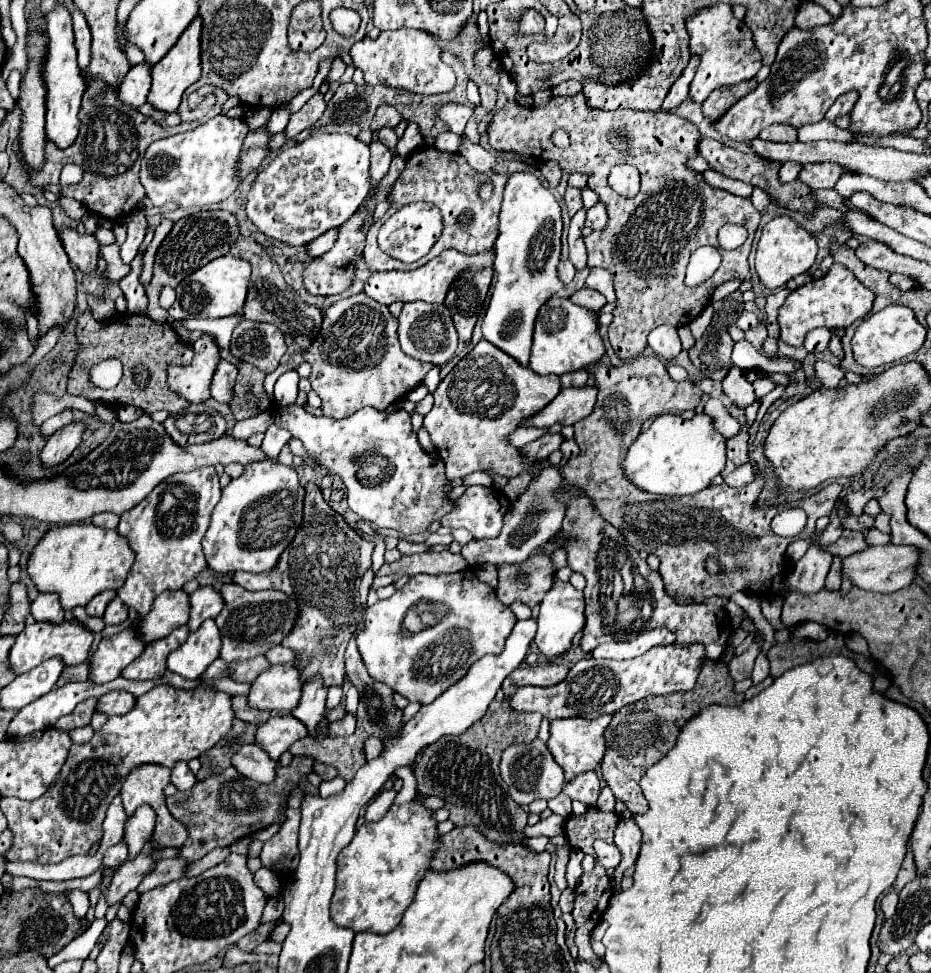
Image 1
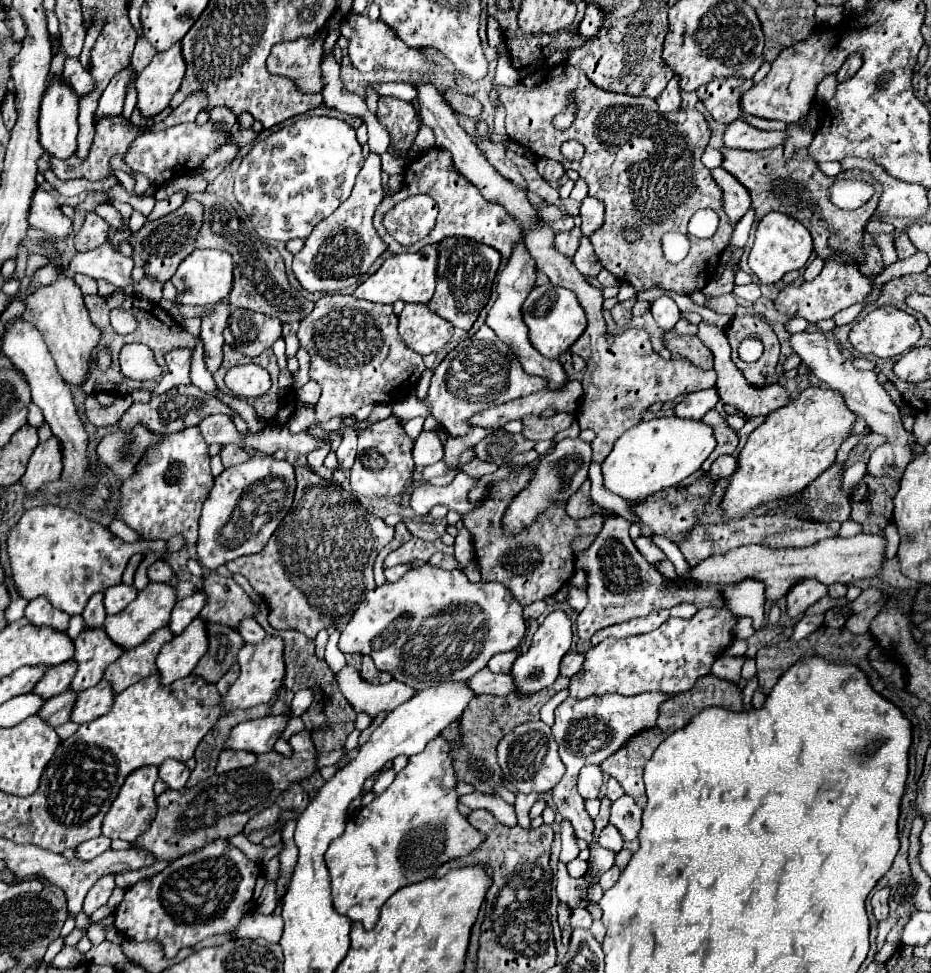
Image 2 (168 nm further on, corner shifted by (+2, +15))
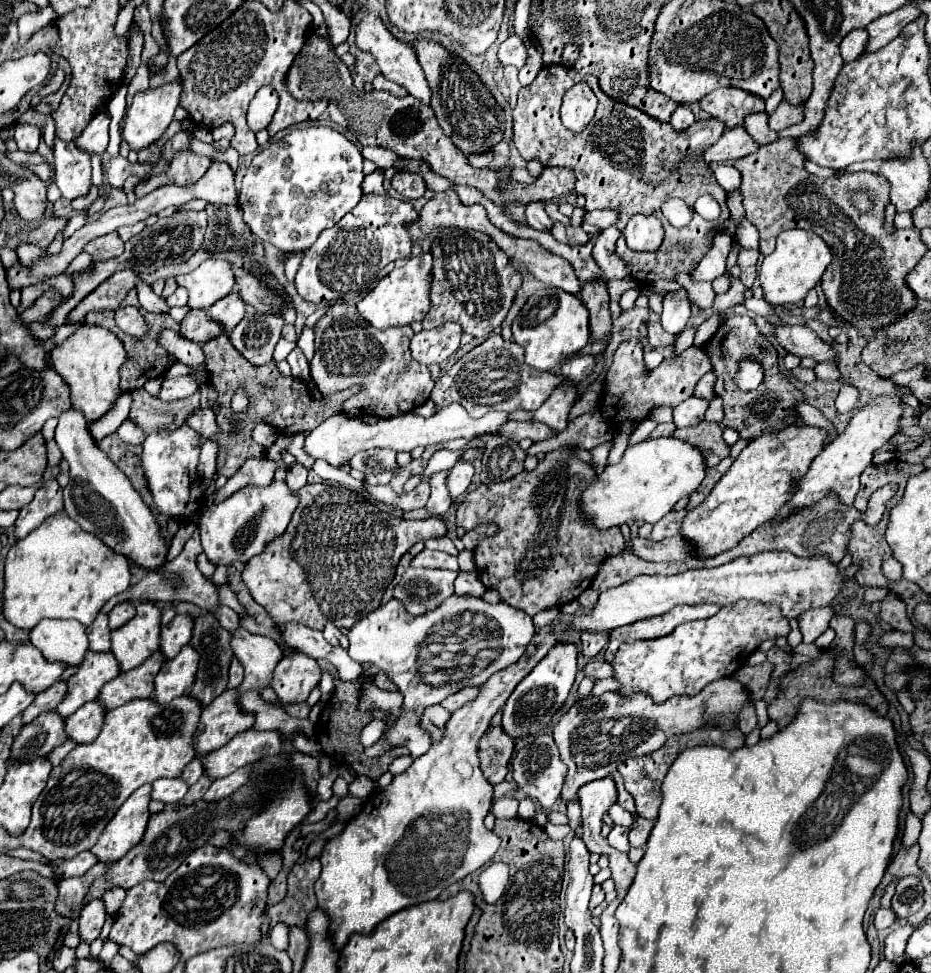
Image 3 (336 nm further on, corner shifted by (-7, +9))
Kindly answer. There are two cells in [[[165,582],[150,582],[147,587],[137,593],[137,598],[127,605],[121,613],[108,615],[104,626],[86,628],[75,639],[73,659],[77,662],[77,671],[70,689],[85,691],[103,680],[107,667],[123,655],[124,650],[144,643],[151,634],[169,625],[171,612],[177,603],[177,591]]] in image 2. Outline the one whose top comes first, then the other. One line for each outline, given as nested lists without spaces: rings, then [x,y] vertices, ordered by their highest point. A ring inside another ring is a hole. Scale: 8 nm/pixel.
[[[150,582],[147,587],[137,593],[137,598],[127,605],[121,613],[108,615],[105,618],[104,628],[109,638],[123,647],[124,650],[144,643],[151,634],[169,625],[171,612],[177,603],[177,591],[165,582]]]
[[[104,626],[83,629],[78,636],[73,655],[78,666],[70,689],[80,692],[102,681],[107,667],[123,655],[124,649],[109,638]]]

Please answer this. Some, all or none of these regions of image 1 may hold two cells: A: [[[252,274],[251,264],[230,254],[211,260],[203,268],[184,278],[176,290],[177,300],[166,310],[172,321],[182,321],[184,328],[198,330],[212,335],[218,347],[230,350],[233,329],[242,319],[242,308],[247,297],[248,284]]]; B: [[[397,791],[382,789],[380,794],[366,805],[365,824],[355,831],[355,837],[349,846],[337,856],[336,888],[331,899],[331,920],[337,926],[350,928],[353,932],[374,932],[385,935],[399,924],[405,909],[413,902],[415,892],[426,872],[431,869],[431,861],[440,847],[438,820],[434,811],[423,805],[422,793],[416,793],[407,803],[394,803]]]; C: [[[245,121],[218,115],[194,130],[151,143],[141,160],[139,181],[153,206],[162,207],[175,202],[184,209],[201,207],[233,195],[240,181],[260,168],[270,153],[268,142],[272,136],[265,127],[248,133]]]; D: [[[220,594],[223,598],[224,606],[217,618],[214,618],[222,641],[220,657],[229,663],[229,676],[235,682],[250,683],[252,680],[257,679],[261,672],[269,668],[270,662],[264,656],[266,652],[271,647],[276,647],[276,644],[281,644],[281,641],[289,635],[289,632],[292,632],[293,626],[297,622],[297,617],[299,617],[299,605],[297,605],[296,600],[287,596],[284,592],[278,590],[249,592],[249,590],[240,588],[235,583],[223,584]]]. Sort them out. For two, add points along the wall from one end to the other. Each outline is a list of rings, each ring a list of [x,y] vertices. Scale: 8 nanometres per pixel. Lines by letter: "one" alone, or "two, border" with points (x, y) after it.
A: two, border (240, 314), (220, 318), (187, 318), (183, 322)
B: two, border (394, 803), (379, 819), (366, 823)
C: two, border (248, 133), (243, 138), (239, 160), (236, 163), (240, 180)
D: two, border (263, 655), (255, 655), (249, 659), (233, 660), (229, 663)

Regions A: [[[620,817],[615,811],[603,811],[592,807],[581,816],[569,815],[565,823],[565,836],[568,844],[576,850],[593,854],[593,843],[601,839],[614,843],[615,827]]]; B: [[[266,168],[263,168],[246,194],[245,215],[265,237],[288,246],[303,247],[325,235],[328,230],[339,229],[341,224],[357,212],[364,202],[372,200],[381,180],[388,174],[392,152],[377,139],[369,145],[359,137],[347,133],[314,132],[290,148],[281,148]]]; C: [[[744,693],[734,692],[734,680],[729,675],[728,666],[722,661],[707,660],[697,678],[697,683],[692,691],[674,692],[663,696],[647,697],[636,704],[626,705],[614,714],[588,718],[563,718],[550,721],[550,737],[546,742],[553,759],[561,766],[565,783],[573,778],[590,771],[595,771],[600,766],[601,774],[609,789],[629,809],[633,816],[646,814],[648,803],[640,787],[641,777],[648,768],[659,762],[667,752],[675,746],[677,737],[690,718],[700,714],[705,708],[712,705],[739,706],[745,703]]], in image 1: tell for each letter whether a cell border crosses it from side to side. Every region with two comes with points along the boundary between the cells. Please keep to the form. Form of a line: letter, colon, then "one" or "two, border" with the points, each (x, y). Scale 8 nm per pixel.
A: one
B: two, border (369, 145), (369, 189), (364, 197), (364, 201)
C: two, border (614, 714), (604, 732), (606, 748), (600, 764)

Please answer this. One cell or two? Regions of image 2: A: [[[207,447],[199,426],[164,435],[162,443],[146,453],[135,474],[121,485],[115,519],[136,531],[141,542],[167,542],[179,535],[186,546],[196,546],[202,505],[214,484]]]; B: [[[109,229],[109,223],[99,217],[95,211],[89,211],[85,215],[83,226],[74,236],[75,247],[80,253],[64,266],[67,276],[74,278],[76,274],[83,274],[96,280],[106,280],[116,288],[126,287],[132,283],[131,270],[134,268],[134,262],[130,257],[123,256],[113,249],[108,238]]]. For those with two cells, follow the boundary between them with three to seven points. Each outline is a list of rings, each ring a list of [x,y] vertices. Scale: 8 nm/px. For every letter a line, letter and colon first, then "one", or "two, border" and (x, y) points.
A: one
B: two, border (107, 237), (94, 249), (80, 252)

